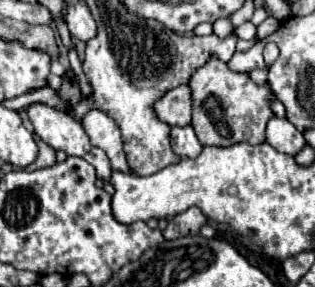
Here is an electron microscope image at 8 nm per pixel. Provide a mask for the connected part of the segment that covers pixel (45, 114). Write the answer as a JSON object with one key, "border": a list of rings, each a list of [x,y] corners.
{"border":[[[34,102],[26,110],[34,132],[54,150],[64,150],[68,156],[78,156],[90,162],[96,168],[96,176],[106,180],[110,178],[110,160],[102,150],[92,148],[86,132],[80,122],[76,122],[70,114],[64,114],[52,106]]]}

